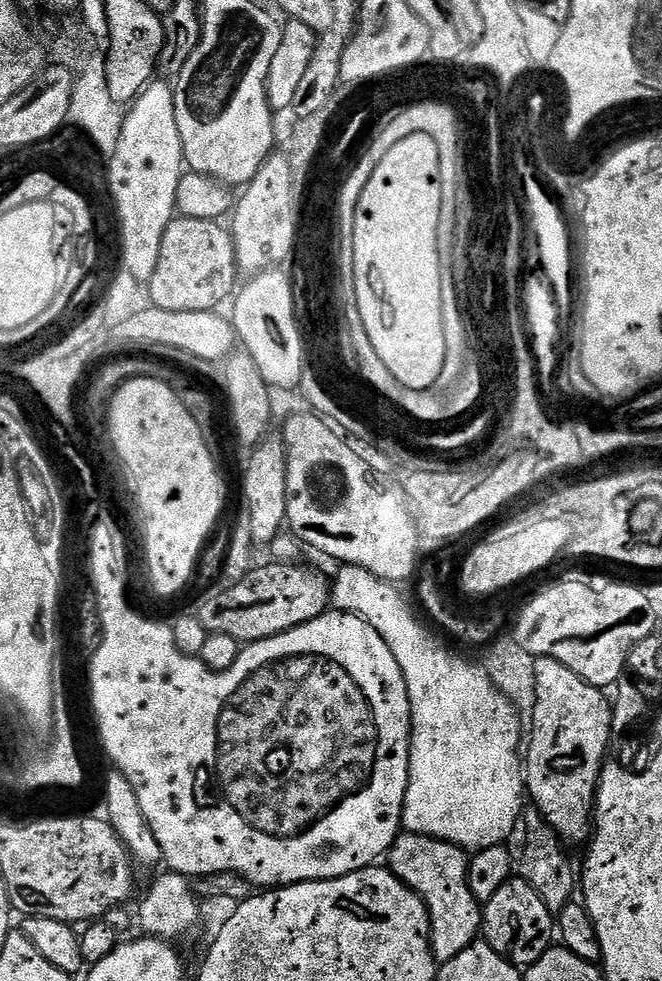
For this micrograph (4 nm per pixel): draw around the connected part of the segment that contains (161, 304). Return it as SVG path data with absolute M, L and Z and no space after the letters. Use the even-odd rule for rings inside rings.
M180 216L166 226L158 266L146 287L151 303L162 310L210 312L219 309L224 299L237 291L236 242L219 219L203 220Z

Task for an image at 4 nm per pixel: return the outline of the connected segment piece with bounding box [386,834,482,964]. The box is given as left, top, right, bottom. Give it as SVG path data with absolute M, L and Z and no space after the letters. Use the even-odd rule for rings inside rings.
M401 834L396 837L392 847L386 853L387 867L399 879L403 880L413 892L417 892L428 911L428 921L432 935L432 956L440 964L450 962L450 958L458 958L466 946L477 943L482 932L482 904L470 894L468 885L468 861L463 848L453 844L446 844L441 840L426 838L425 836L413 836Z

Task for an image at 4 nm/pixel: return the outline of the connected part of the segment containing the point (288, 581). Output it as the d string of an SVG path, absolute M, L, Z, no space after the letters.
M273 562L261 568L253 567L242 582L229 588L220 588L217 596L212 596L198 609L202 626L209 634L230 634L241 644L253 644L255 640L274 638L292 628L302 626L314 618L324 615L332 604L332 586L329 577L324 577L316 568L303 568L295 562Z

